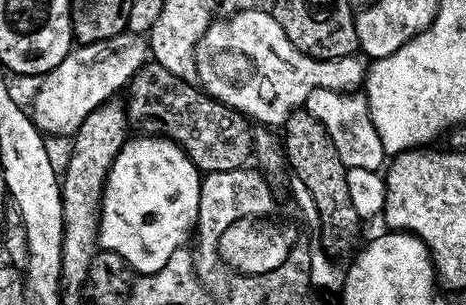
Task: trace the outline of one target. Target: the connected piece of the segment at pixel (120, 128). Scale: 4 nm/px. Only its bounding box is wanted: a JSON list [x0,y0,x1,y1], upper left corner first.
[60,97,128,275]

